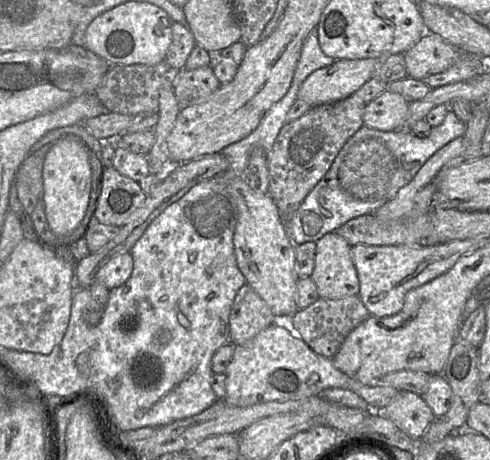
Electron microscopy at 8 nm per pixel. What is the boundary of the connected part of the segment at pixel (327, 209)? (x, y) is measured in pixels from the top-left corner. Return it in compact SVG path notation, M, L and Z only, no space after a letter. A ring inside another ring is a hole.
M449 110L442 124L433 127L429 136L425 138L419 138L410 131L385 132L363 125L345 143L328 172L306 196L292 219L285 223L285 229L291 241L295 245L308 241L316 243L325 234L336 231L349 220L362 215L373 214L377 209L392 200L401 188L409 184L435 152L453 139L463 136L465 131L466 123L461 121L453 110ZM308 213L316 213L322 221L321 228L314 235L307 235L303 230L303 219Z

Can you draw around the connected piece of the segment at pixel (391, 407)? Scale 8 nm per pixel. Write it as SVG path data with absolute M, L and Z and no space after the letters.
M398 391L394 399L382 410L376 411L381 412L387 419L392 421L399 429L405 432L414 442L417 442L430 424L434 421L435 415L433 414L431 408L425 402L422 396L408 391Z

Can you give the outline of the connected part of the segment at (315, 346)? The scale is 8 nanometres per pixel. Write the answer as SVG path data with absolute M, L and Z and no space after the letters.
M358 295L340 299L319 297L303 309L298 309L290 318L289 326L315 353L331 358L337 353L347 335L369 316Z

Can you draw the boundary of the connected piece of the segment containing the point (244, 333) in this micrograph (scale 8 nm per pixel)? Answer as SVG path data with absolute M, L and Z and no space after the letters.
M245 283L236 293L229 315L229 342L250 341L277 318L257 292Z

